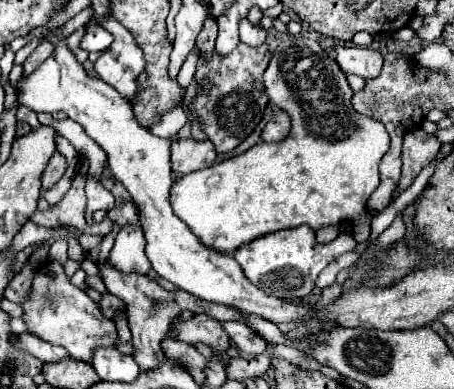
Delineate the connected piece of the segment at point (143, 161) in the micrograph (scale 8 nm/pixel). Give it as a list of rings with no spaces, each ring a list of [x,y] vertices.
[[[49,31],[45,39],[55,43],[55,51],[39,69],[35,69],[27,79],[23,77],[19,81],[17,99],[21,105],[33,109],[35,113],[65,113],[101,145],[101,149],[107,153],[107,165],[113,177],[127,187],[131,203],[137,207],[143,235],[147,239],[145,253],[151,261],[151,267],[163,279],[171,281],[183,291],[197,295],[199,299],[231,305],[273,323],[285,323],[311,315],[309,307],[299,307],[259,291],[259,287],[249,283],[231,255],[211,251],[191,233],[191,229],[171,211],[169,205],[169,189],[173,185],[169,163],[171,141],[157,137],[149,129],[139,125],[131,103],[119,97],[111,85],[103,83],[97,77],[89,77],[71,55],[65,41],[53,37],[53,31]]]

